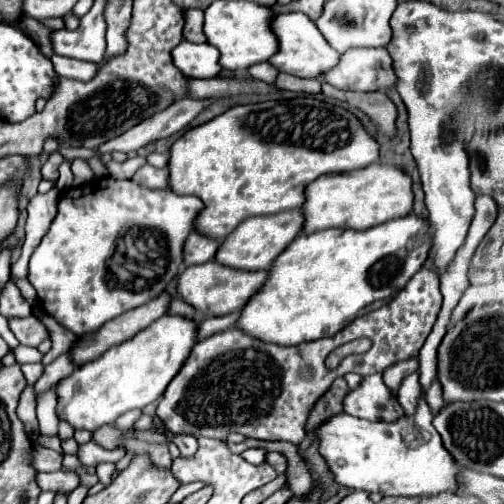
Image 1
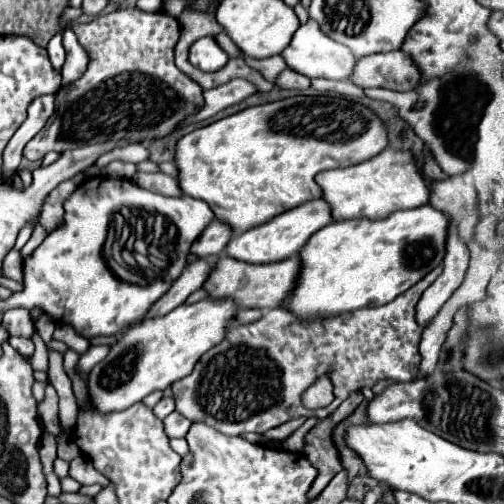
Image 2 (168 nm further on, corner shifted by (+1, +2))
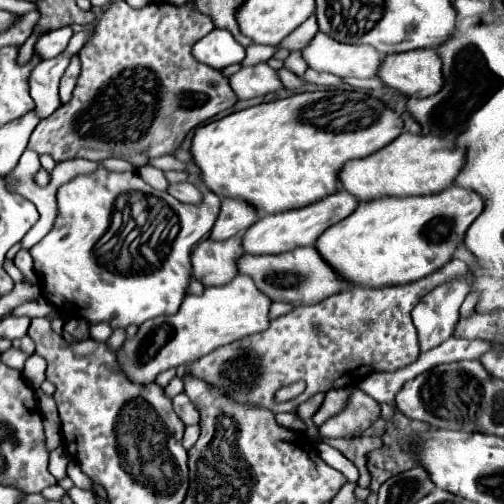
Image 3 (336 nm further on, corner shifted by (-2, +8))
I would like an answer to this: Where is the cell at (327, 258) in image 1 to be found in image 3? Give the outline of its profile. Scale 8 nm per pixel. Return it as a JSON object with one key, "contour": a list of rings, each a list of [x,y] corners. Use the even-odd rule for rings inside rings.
{"contour":[[[450,186],[444,192],[430,196],[378,198],[372,202],[360,202],[360,208],[356,208],[356,212],[348,216],[348,220],[334,224],[332,228],[328,228],[328,232],[320,234],[318,252],[324,260],[328,260],[328,264],[332,264],[332,268],[336,268],[338,276],[342,276],[342,280],[348,280],[350,284],[368,288],[410,284],[436,272],[452,258],[456,246],[464,240],[466,230],[480,216],[482,210],[484,210],[482,198],[476,192],[458,186]]]}

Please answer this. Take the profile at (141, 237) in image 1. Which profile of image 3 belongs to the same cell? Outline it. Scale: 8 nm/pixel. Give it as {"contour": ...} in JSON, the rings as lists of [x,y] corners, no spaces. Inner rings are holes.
{"contour":[[[98,166],[98,170],[94,174],[78,176],[58,188],[58,196],[56,196],[58,218],[54,222],[54,228],[38,244],[34,244],[30,248],[30,254],[34,258],[34,270],[42,282],[44,298],[64,316],[80,316],[80,318],[88,320],[90,324],[106,322],[106,324],[110,324],[110,328],[124,328],[130,324],[138,326],[156,316],[174,314],[178,310],[182,298],[186,296],[186,286],[190,282],[190,252],[192,252],[194,244],[198,244],[198,240],[202,240],[214,226],[216,216],[220,212],[220,196],[212,194],[205,188],[204,200],[200,204],[196,204],[196,206],[184,204],[184,202],[178,202],[176,198],[172,198],[168,192],[154,190],[136,172],[110,172],[110,176],[112,176],[110,182],[106,180],[102,184],[96,184],[96,174],[100,170],[106,172],[102,166]],[[130,192],[140,192],[146,198],[154,198],[150,210],[158,212],[158,218],[162,218],[162,222],[156,226],[156,230],[162,230],[162,232],[160,232],[160,236],[154,234],[154,238],[156,238],[154,250],[158,254],[158,260],[154,258],[154,266],[136,266],[136,270],[134,270],[134,266],[130,270],[128,266],[124,266],[124,262],[116,260],[116,258],[120,258],[118,250],[114,250],[114,244],[108,244],[108,240],[106,240],[106,234],[112,226],[116,198],[120,194],[130,194]]]}

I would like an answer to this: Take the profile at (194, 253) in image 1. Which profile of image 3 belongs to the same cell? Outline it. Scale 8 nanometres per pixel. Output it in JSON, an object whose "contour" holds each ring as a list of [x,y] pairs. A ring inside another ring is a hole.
{"contour":[[[222,198],[222,208],[220,208],[214,228],[210,230],[210,238],[212,240],[228,240],[228,238],[236,236],[238,232],[242,234],[256,220],[258,220],[258,212],[252,206],[248,206],[246,202]]]}

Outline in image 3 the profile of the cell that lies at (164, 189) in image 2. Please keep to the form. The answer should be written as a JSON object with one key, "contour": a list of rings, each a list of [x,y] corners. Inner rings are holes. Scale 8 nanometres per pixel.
{"contour":[[[190,182],[170,184],[170,186],[168,186],[168,192],[170,192],[174,198],[178,198],[178,200],[182,200],[182,202],[190,202],[190,204],[198,204],[198,202],[202,200],[200,190],[198,190],[194,184],[190,184]]]}

